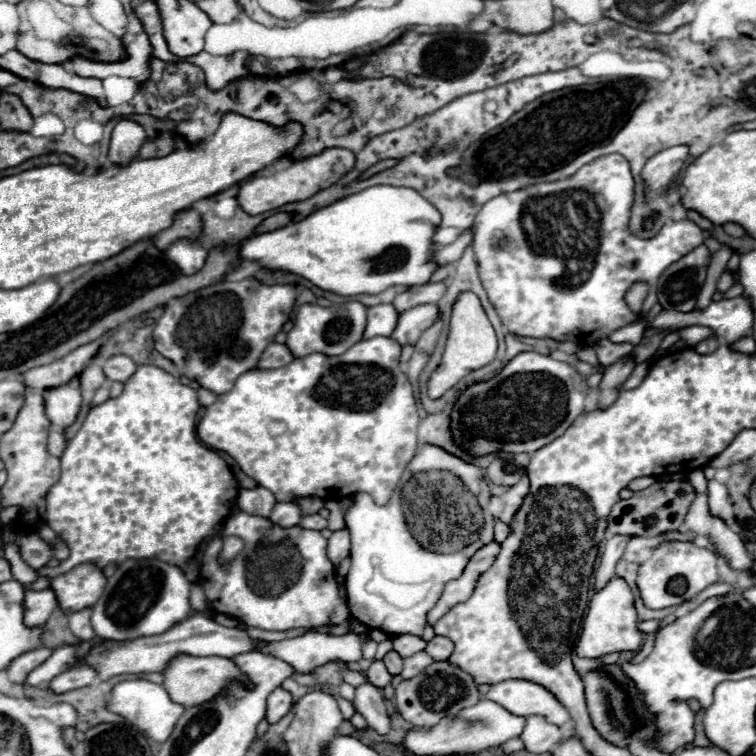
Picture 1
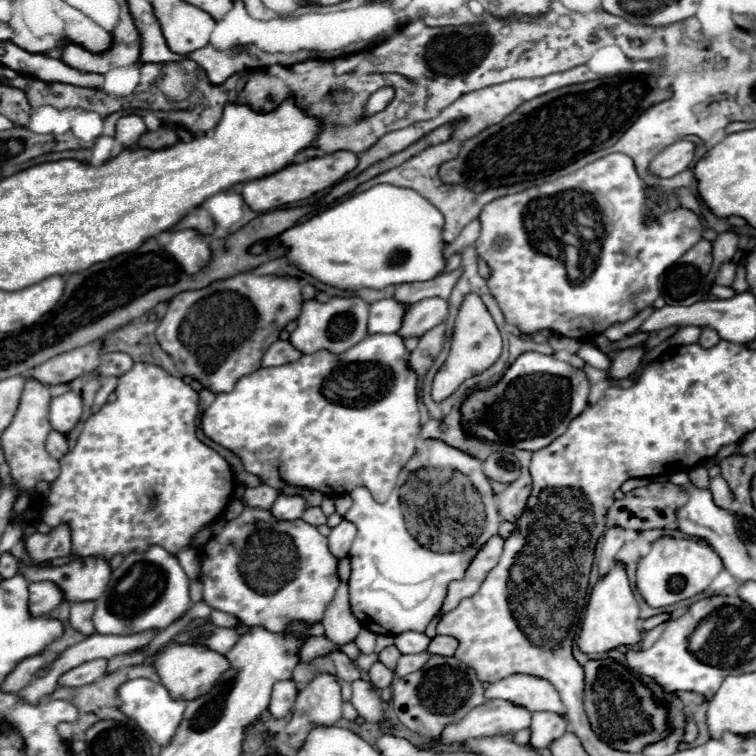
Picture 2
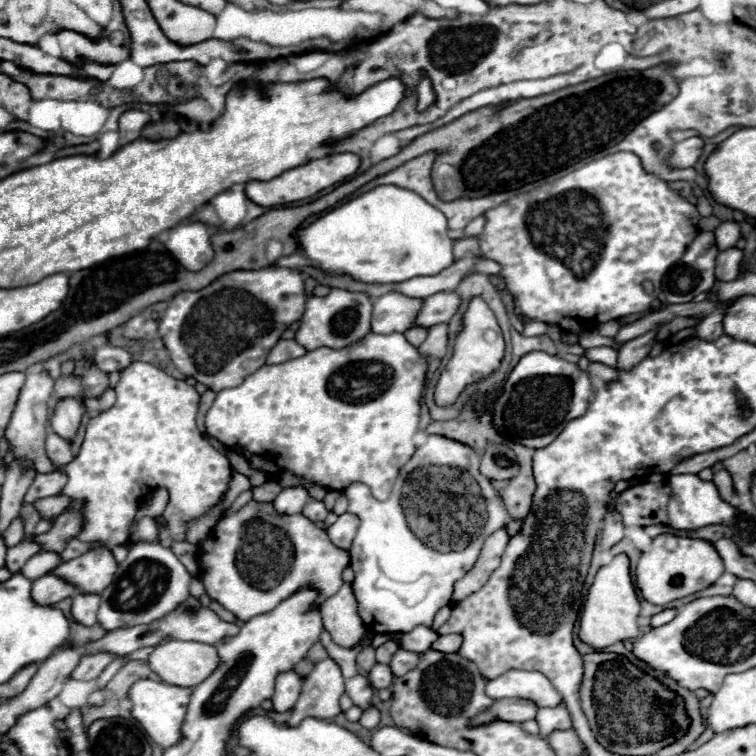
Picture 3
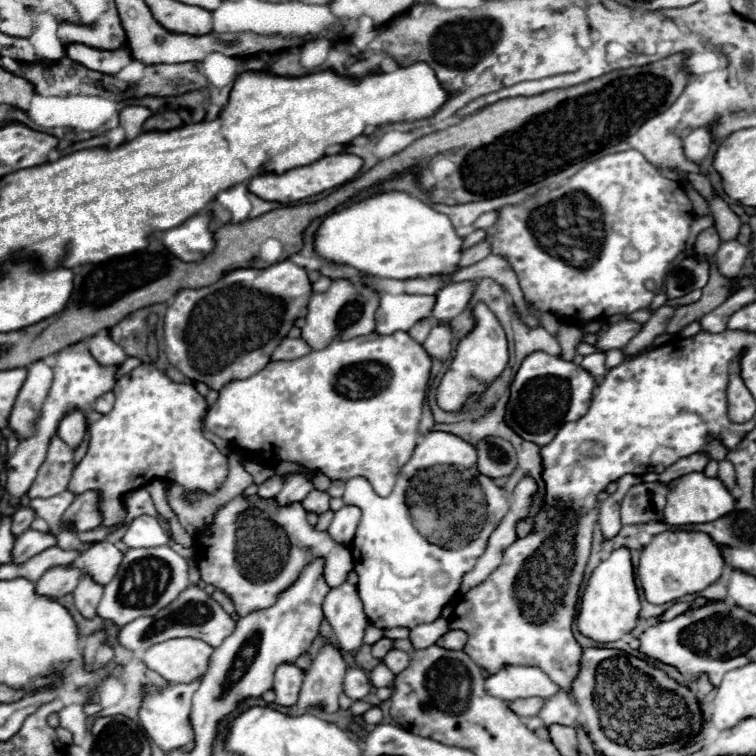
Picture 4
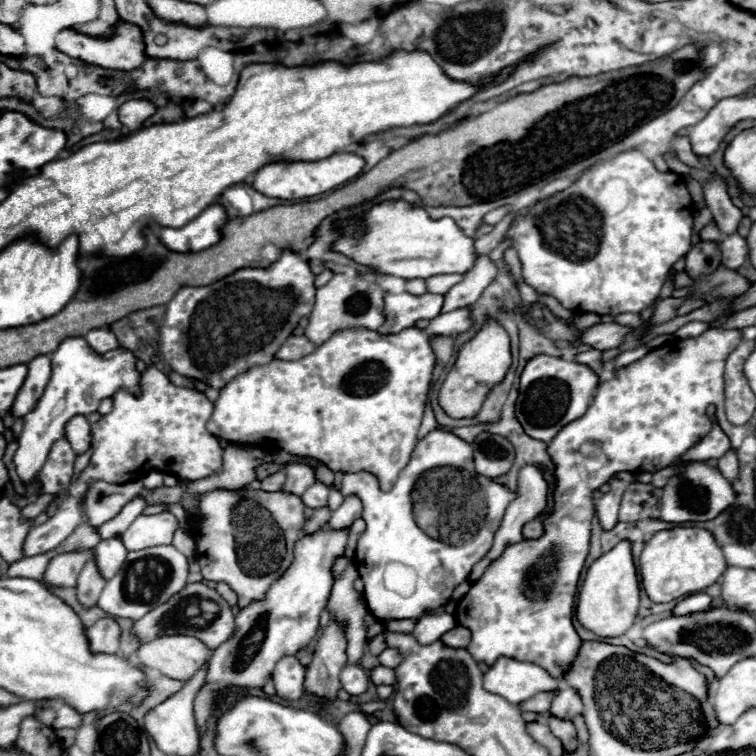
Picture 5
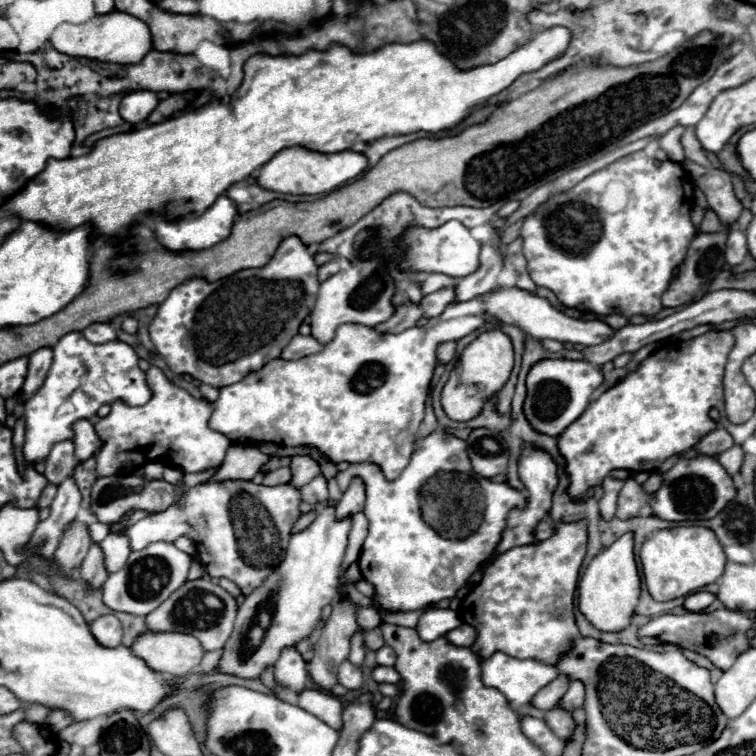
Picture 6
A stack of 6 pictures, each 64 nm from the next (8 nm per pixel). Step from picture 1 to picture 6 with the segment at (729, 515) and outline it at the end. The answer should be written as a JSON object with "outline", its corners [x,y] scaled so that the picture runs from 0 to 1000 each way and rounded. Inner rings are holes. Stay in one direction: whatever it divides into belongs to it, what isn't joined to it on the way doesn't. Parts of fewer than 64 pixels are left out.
{"outline":[[[968,590],[966,595],[960,595],[960,598],[955,598],[950,603],[950,611],[958,616],[963,630],[971,630],[971,624],[979,622],[979,616],[981,616],[981,606],[984,606],[981,593],[979,590]]]}

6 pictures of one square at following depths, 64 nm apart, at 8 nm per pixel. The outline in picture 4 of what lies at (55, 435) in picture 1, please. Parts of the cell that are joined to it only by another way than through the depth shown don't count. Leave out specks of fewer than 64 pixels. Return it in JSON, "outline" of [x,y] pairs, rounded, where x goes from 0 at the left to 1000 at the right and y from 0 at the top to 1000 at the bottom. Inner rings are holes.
{"outline":[[[71,577],[63,587],[61,611],[56,614],[45,640],[37,648],[37,659],[66,659],[87,648],[98,619],[95,593]]]}

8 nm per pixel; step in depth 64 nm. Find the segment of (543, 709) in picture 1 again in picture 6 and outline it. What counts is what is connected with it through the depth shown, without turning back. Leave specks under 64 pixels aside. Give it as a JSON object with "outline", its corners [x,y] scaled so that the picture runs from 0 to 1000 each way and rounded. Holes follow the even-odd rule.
{"outline":[[[664,862],[638,873],[638,902],[661,913],[677,937],[698,931],[714,910],[725,907],[735,897],[735,881],[712,873],[685,873]]]}

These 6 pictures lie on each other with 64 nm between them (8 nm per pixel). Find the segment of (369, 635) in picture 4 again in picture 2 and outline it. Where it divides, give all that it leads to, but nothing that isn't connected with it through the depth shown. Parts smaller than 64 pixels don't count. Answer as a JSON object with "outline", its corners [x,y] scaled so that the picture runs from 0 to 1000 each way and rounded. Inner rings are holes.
{"outline":[[[439,862],[437,870],[442,873],[444,878],[444,889],[447,889],[447,897],[450,899],[458,899],[458,902],[471,902],[479,897],[479,889],[468,881],[466,873],[460,873],[452,862]]]}

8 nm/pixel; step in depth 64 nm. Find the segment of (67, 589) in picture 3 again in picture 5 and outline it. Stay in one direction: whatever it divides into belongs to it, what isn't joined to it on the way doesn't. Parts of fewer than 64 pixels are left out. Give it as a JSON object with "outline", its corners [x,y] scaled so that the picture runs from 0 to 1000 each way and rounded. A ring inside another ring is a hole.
{"outline":[[[95,730],[95,733],[79,733],[66,741],[61,759],[58,759],[58,775],[74,775],[74,778],[98,778],[101,765],[111,746],[116,743],[119,730]]]}

